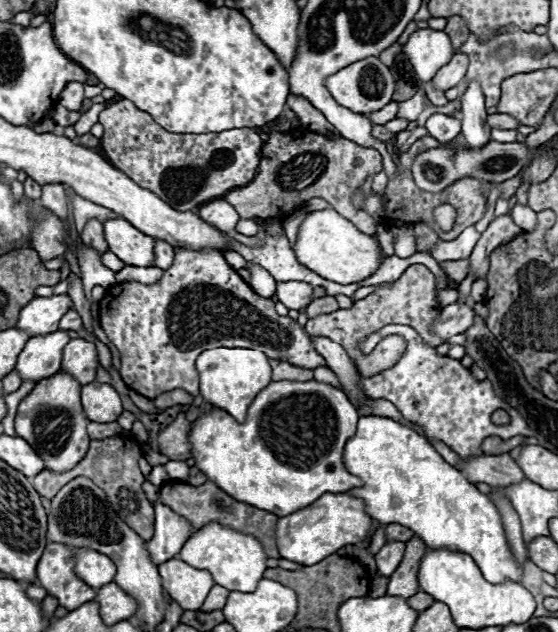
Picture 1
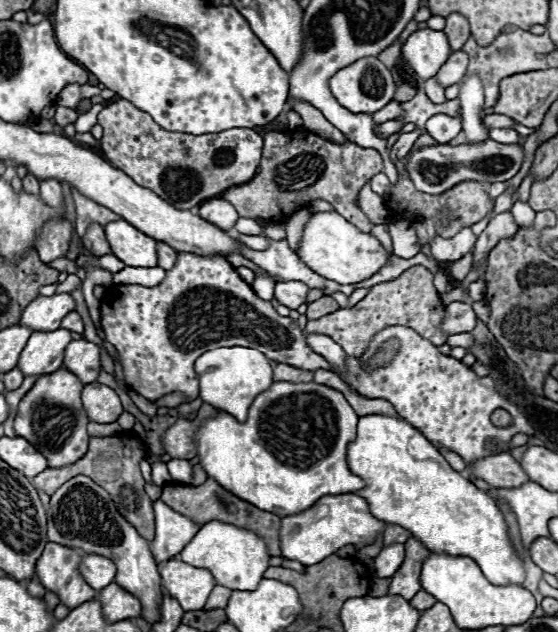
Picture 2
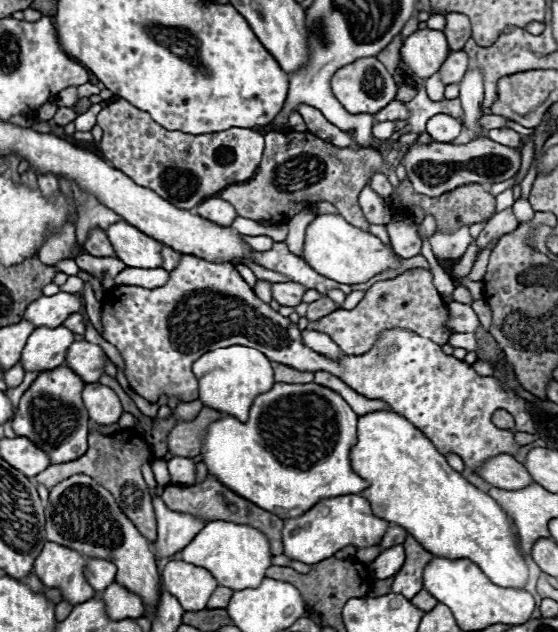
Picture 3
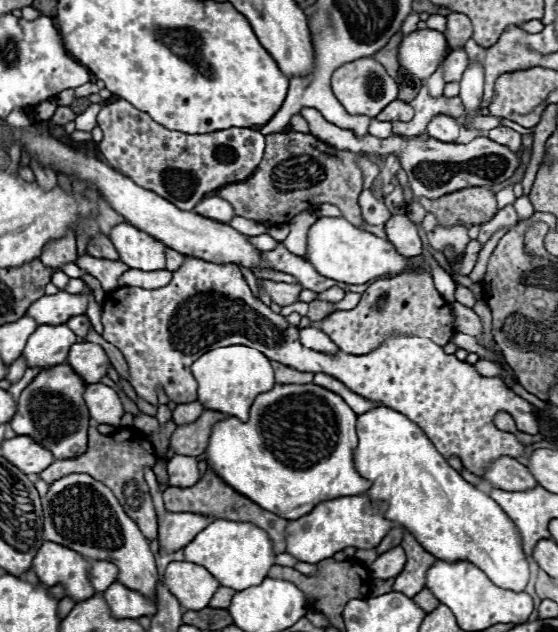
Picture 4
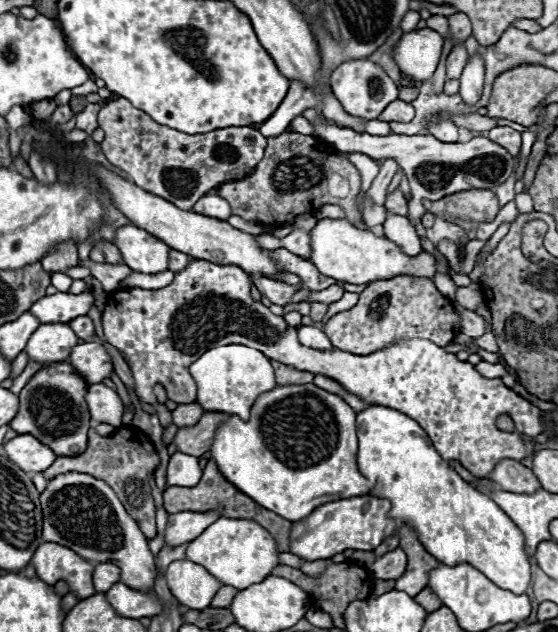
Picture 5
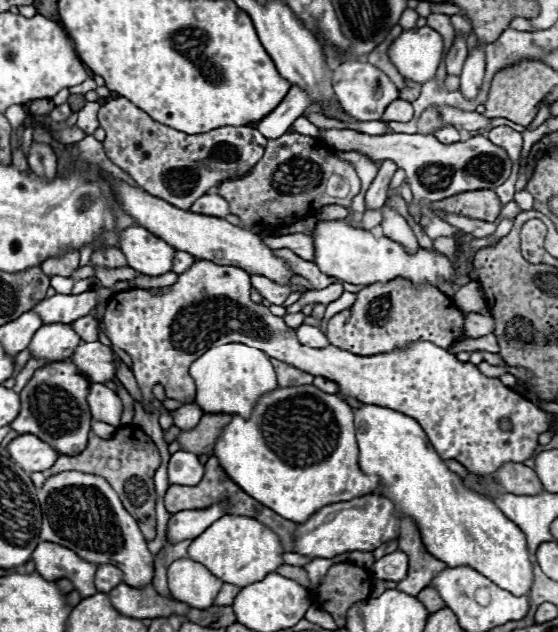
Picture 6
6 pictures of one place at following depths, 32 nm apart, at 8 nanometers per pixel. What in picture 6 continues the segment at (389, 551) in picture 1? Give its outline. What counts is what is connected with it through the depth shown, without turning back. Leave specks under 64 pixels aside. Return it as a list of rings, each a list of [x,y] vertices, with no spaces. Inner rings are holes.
[[[396,550],[394,554],[388,554],[380,560],[376,560],[372,566],[372,572],[374,572],[374,578],[378,578],[378,580],[402,582],[408,574],[408,556],[400,550]]]

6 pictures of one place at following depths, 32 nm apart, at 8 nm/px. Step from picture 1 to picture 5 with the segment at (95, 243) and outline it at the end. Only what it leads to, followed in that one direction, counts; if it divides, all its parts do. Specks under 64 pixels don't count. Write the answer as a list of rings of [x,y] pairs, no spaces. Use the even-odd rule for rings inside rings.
[[[104,240],[94,244],[94,248],[90,252],[90,260],[100,262],[100,264],[124,264],[124,258],[118,252],[118,248],[110,242],[104,242]]]

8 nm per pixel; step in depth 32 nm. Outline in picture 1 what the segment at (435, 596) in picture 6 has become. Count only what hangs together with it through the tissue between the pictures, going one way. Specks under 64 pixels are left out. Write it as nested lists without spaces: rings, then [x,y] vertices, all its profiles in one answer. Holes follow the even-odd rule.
[[[418,592],[418,594],[414,594],[414,596],[408,600],[408,604],[410,604],[412,608],[416,608],[418,612],[430,608],[434,602],[436,602],[436,600],[434,600],[430,594],[426,594],[426,592]]]

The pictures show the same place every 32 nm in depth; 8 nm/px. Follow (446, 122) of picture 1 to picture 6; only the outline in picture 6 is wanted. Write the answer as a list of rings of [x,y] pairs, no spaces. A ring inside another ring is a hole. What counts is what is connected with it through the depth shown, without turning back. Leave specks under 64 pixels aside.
[[[444,126],[444,128],[440,128],[438,132],[434,132],[434,136],[436,136],[436,138],[440,138],[440,142],[442,142],[442,144],[454,144],[454,142],[458,142],[458,140],[460,140],[458,130],[456,130],[456,128],[452,128],[452,126]]]

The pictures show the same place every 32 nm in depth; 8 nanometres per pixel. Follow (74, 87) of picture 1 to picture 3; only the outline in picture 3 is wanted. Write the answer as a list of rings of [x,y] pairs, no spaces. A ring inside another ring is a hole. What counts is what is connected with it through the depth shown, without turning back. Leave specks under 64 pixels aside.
[[[66,88],[64,92],[60,92],[56,96],[56,104],[58,106],[66,106],[66,108],[72,108],[78,100],[78,94],[76,94],[76,88]]]

